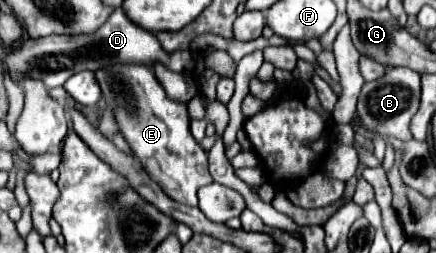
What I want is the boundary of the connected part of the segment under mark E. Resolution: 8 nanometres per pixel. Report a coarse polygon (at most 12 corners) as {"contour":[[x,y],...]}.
{"contour":[[145,65],[97,71],[107,109],[151,179],[197,207],[213,179]]}

